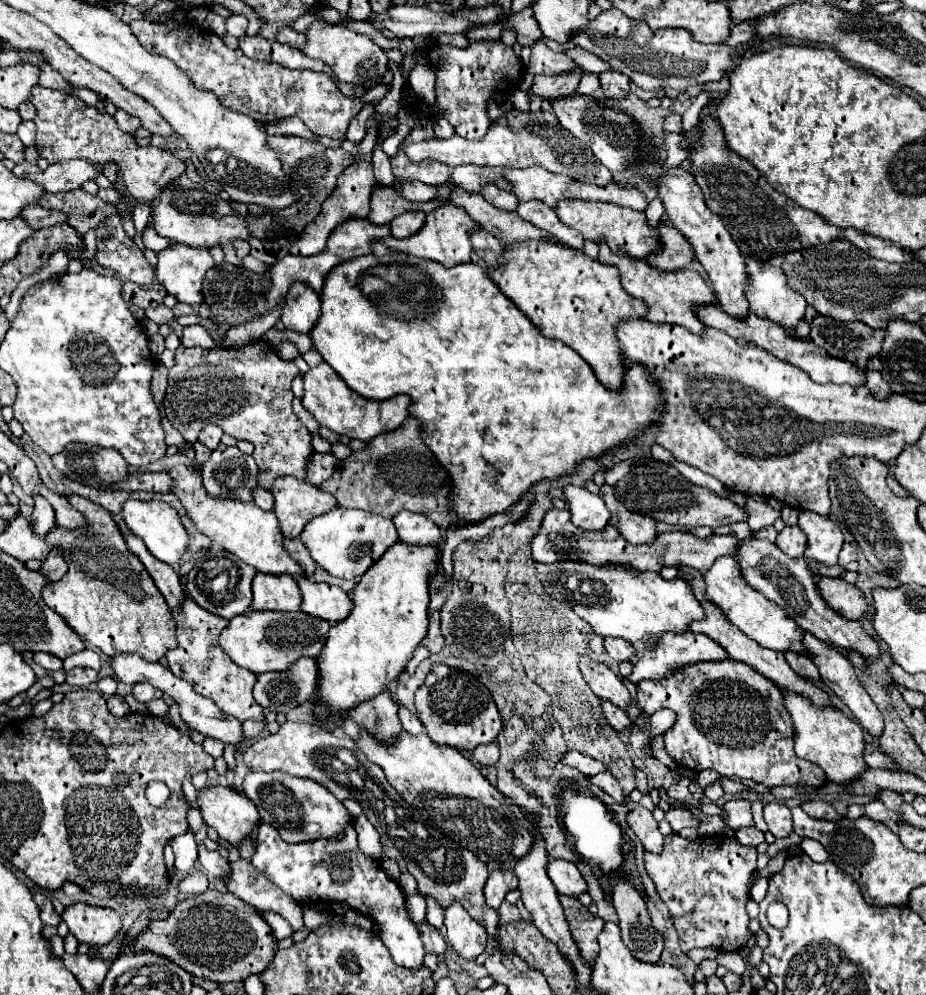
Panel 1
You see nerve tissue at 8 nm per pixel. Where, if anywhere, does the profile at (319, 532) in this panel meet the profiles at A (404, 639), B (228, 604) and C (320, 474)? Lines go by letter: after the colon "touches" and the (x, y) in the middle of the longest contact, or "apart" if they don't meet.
A: touches (379, 559)
B: apart
C: apart

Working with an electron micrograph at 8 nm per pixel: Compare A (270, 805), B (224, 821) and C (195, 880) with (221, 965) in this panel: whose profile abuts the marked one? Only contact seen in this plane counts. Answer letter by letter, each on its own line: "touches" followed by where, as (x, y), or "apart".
A: apart
B: apart
C: touches (197, 895)

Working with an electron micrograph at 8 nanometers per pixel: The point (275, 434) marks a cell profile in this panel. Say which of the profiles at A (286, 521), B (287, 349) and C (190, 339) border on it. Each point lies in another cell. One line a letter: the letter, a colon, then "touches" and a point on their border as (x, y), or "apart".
A: touches (287, 475)
B: touches (281, 357)
C: touches (200, 346)

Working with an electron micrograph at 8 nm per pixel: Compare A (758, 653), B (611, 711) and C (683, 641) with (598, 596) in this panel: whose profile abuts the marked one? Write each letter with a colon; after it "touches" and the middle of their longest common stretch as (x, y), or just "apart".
A: touches (696, 598)
B: apart
C: touches (668, 631)

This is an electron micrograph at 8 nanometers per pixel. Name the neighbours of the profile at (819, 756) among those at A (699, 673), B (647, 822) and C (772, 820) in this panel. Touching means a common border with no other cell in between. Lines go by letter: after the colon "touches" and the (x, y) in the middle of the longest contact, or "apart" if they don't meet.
A: touches (794, 741)
B: apart
C: apart

